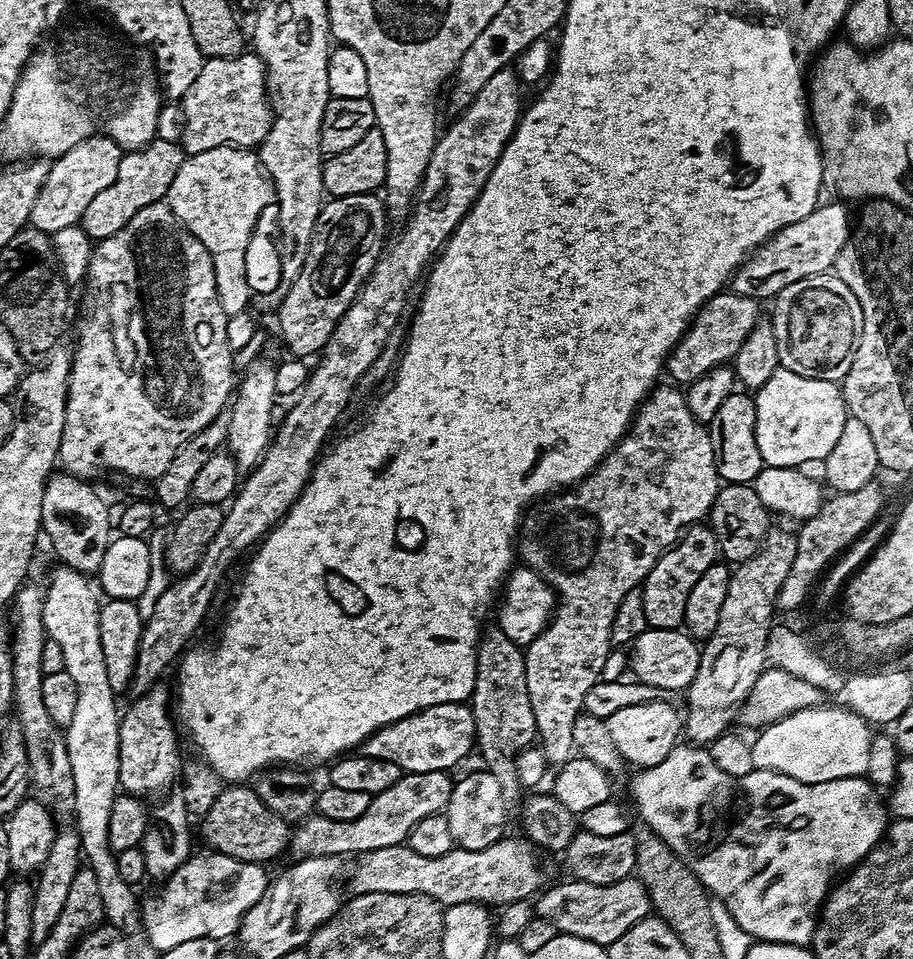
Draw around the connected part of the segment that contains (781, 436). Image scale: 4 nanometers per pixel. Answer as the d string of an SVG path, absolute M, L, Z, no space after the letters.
M782 367L770 374L766 386L755 389L754 399L758 450L770 467L799 469L815 460L824 461L850 415L843 391L833 381L806 378Z

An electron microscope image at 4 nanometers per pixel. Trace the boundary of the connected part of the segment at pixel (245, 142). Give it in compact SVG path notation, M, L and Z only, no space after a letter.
M248 50L230 58L205 59L198 78L190 85L190 90L179 101L184 111L184 129L178 135L179 143L188 156L202 154L202 150L215 148L247 148L255 149L266 138L272 125L273 110L268 98L268 82L264 71L264 63L255 51Z

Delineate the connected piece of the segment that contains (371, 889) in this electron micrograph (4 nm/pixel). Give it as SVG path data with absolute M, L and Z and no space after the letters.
M502 838L494 842L494 846L486 846L486 850L466 850L455 846L438 858L426 858L422 854L414 854L407 843L398 846L386 846L386 850L370 850L359 857L360 865L351 869L352 892L362 894L422 894L429 896L441 906L474 902L485 906L503 906L510 902L518 902L535 897L545 883L544 872L540 869L537 849L527 839L508 840Z

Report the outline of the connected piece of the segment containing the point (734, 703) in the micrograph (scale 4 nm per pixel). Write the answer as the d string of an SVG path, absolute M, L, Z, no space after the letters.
M772 530L754 558L731 569L718 626L714 626L712 633L703 641L698 674L686 689L688 716L686 712L682 732L693 745L707 746L729 731L731 724L728 723L734 720L754 682L758 682L764 673L768 663L767 636L774 625L772 612L777 611L778 590L782 590L782 582L786 582L795 557L796 536Z

